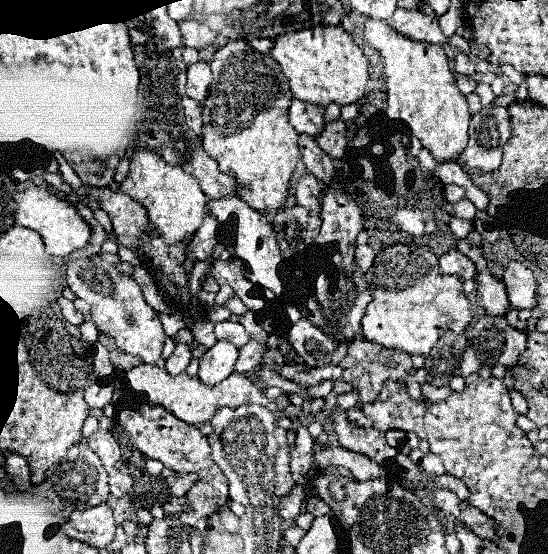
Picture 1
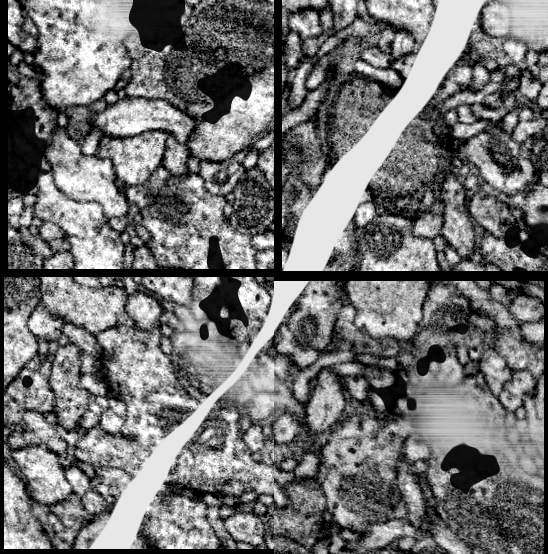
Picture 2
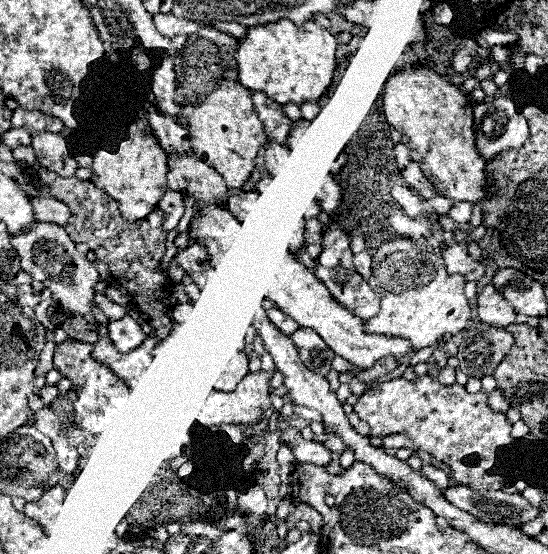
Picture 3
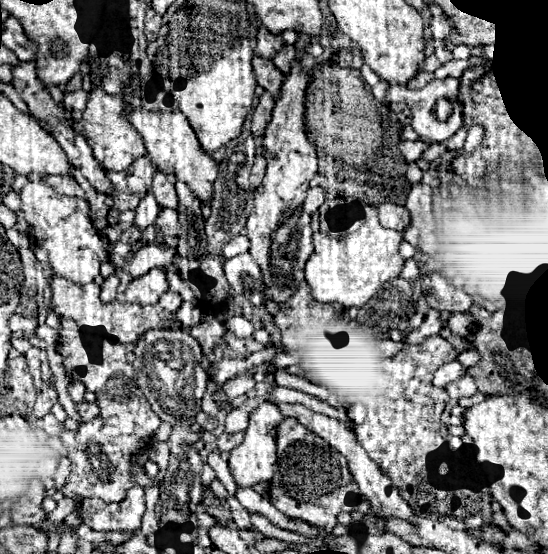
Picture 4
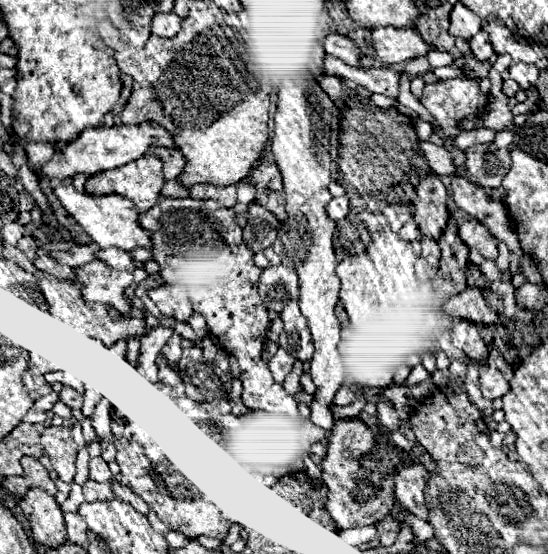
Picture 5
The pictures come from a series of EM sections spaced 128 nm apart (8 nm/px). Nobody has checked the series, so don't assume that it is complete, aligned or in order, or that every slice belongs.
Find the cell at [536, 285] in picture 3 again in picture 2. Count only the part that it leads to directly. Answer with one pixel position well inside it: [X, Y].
[494, 216]

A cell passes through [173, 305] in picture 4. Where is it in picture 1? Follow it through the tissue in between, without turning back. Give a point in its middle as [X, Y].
[251, 356]

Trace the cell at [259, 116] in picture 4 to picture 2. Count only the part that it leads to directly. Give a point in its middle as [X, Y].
[320, 72]

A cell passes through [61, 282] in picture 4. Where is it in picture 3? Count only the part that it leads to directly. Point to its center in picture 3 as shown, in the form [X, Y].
[247, 405]

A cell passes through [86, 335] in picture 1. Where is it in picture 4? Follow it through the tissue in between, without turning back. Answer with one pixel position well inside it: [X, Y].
[20, 240]

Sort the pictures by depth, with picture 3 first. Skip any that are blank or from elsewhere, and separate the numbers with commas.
3, 1, 4, 2, 5

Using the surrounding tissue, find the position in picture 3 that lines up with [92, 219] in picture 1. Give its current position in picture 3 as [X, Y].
[54, 203]

